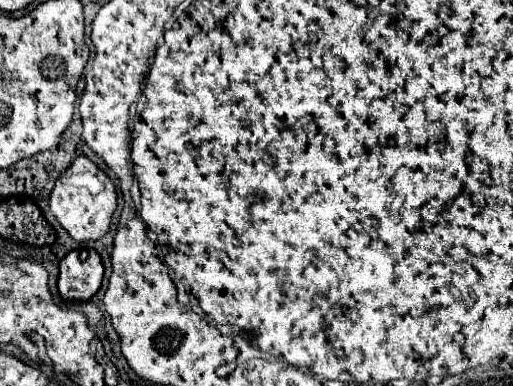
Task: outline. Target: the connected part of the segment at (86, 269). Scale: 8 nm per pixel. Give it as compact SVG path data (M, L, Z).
M73 250L61 260L59 294L63 300L89 300L99 290L101 280L103 264L95 250Z

